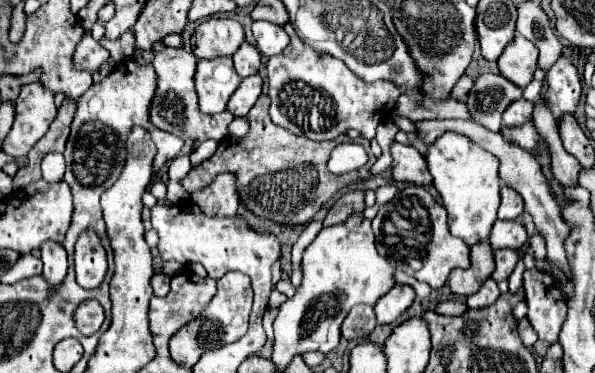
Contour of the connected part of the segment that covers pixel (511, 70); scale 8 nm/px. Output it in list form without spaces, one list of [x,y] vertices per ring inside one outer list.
[[[517,34],[513,44],[509,44],[509,48],[505,48],[501,58],[497,60],[499,72],[515,86],[525,88],[533,80],[533,72],[537,68],[537,56],[539,50],[533,46],[533,42]]]

